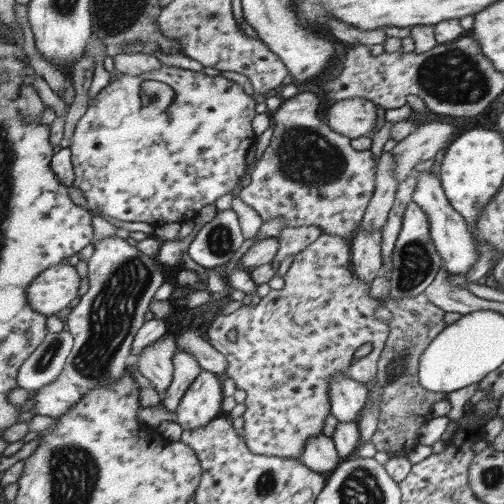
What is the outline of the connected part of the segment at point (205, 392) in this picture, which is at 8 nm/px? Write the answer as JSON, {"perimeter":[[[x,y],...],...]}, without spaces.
{"perimeter":[[[201,370],[178,405],[175,412],[177,423],[186,431],[208,424],[213,418],[223,414],[222,400],[222,381],[216,375]]]}

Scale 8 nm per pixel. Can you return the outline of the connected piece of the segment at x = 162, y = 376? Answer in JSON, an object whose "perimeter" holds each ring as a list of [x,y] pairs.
{"perimeter":[[[167,333],[146,346],[139,354],[138,360],[133,360],[138,371],[157,388],[160,394],[164,394],[173,381],[172,357],[175,350],[177,350],[175,336]]]}

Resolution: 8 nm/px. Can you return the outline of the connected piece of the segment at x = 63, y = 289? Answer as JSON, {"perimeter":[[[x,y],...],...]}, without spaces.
{"perimeter":[[[68,262],[48,267],[28,285],[28,304],[47,318],[60,314],[77,298],[80,280],[78,270]]]}

